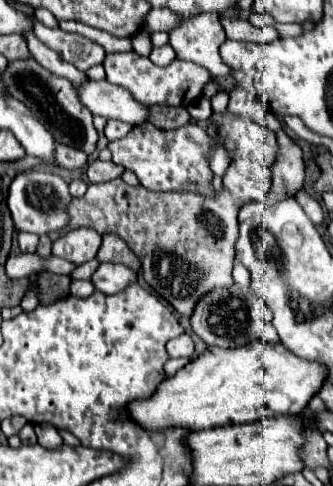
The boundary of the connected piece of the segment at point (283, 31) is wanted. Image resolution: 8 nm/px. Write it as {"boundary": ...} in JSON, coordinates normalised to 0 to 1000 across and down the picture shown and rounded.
{"boundary":[[[829,47],[823,60],[835,64],[841,76],[895,76],[895,72],[907,72],[907,56],[895,47],[889,51],[841,51],[841,47]]]}

